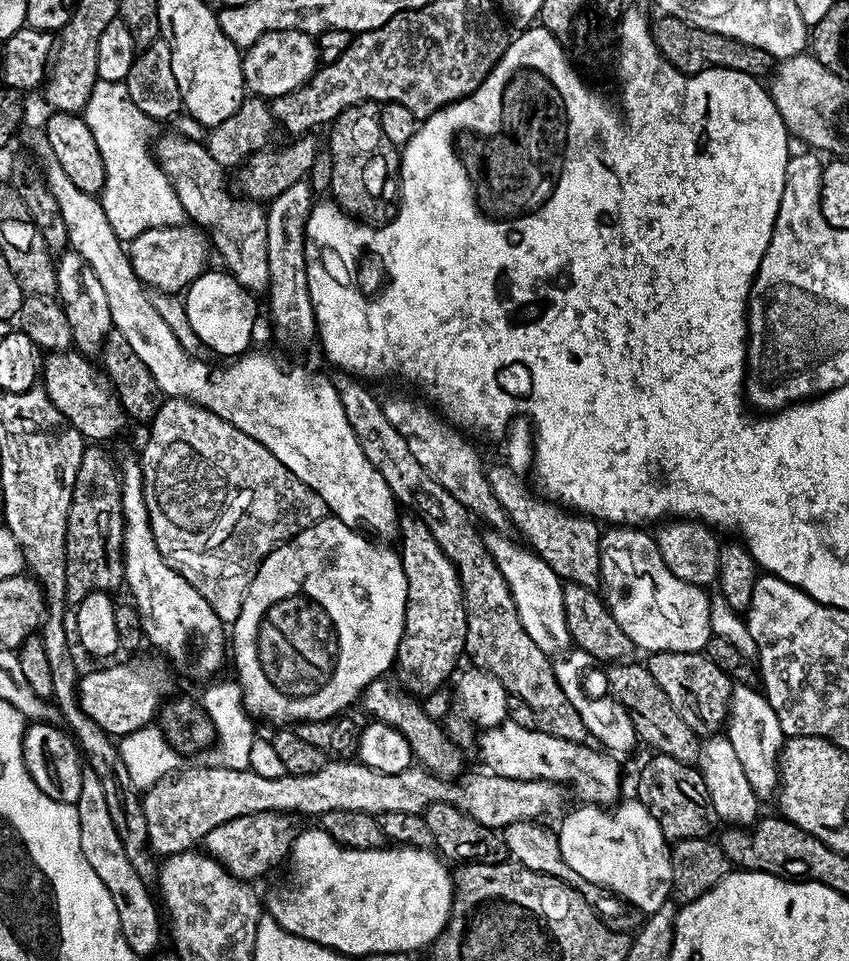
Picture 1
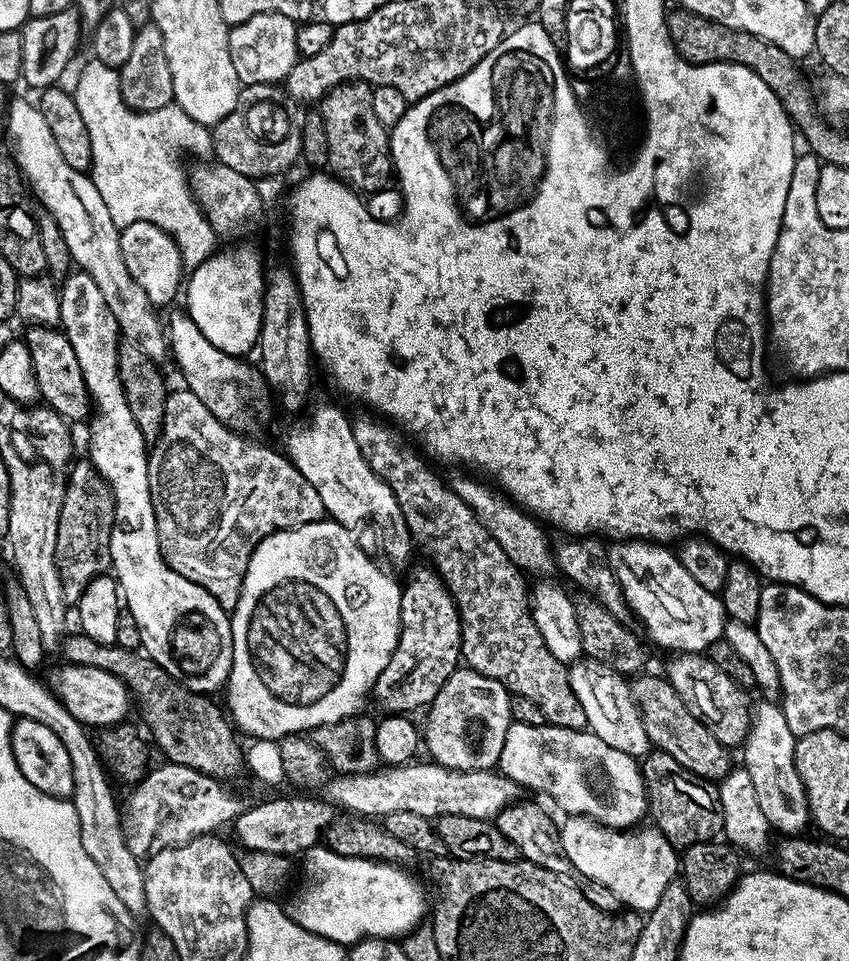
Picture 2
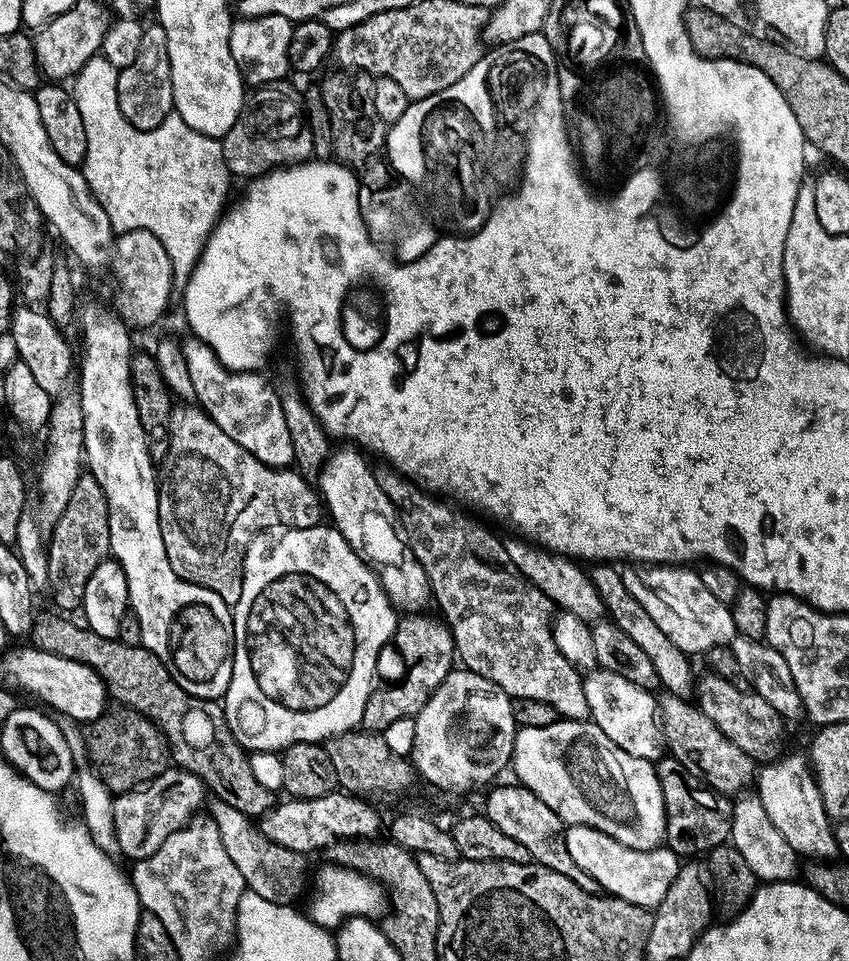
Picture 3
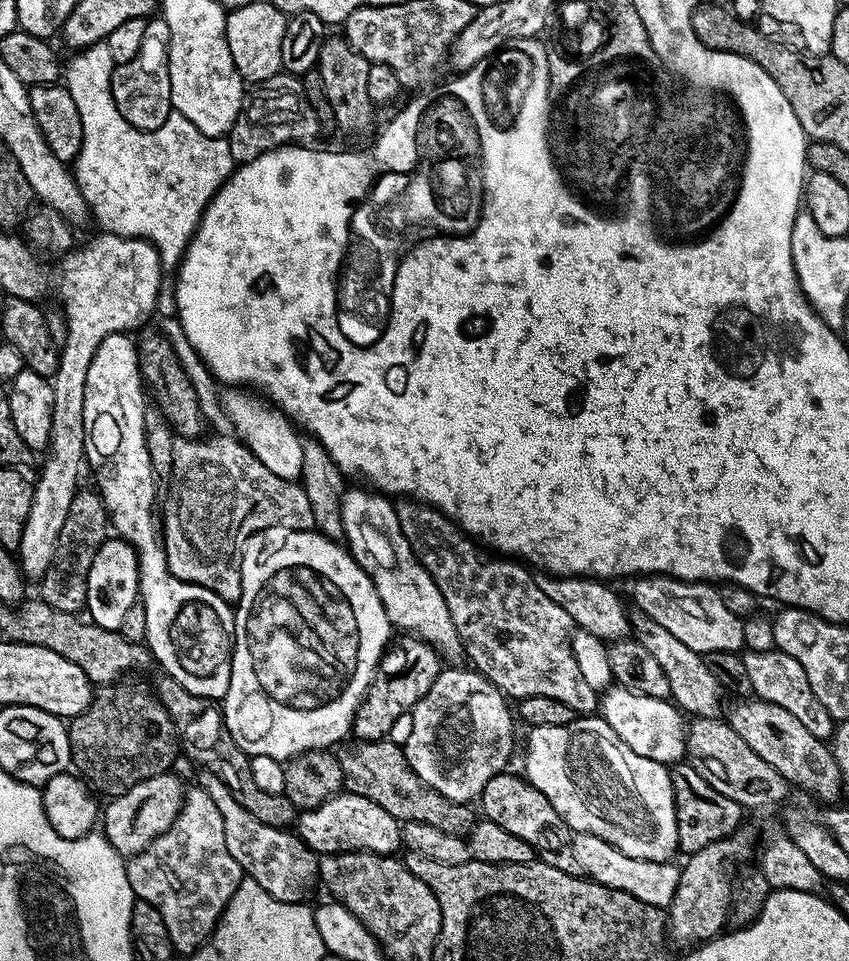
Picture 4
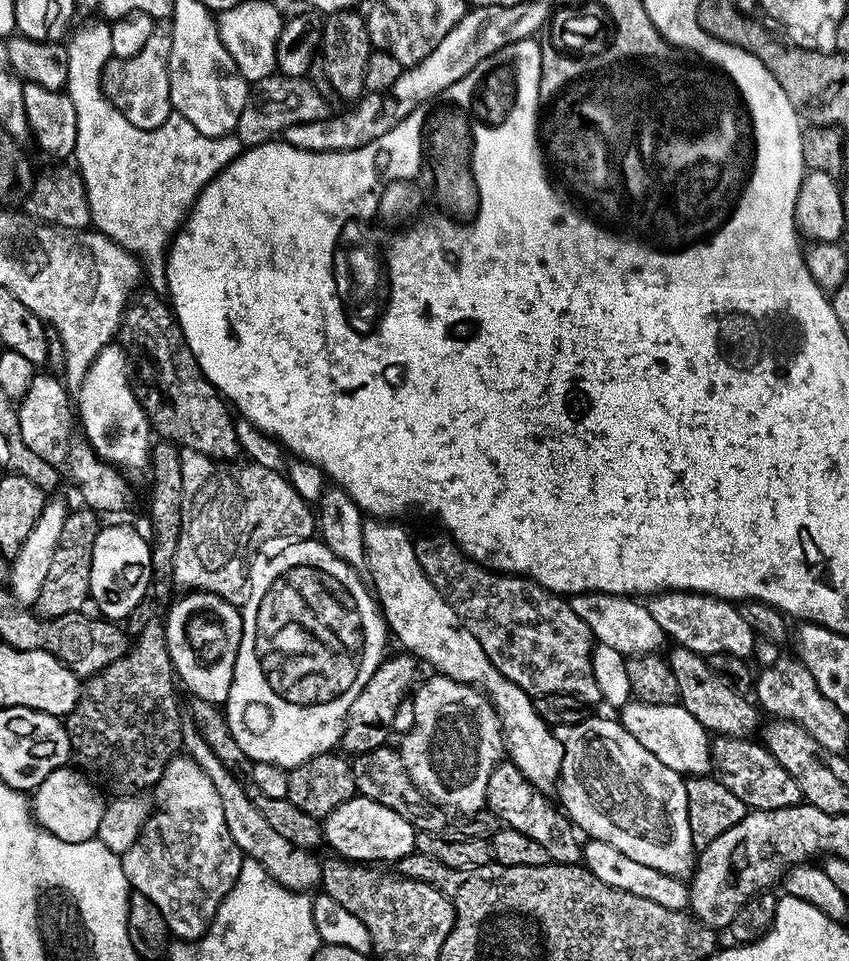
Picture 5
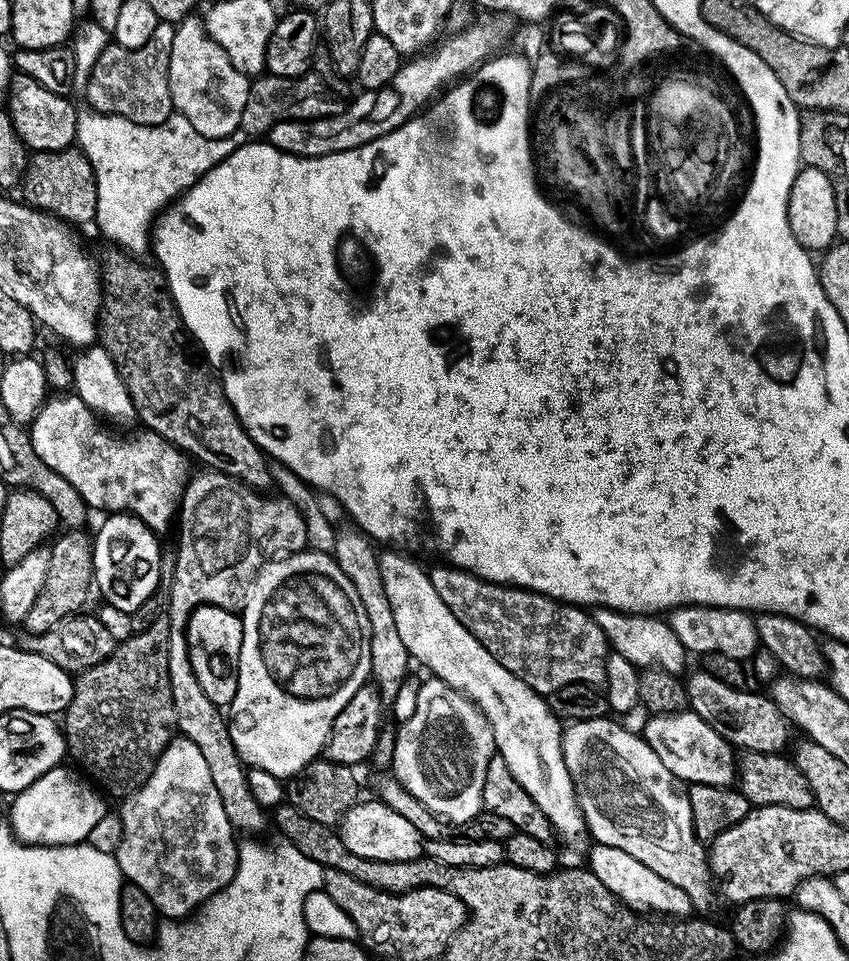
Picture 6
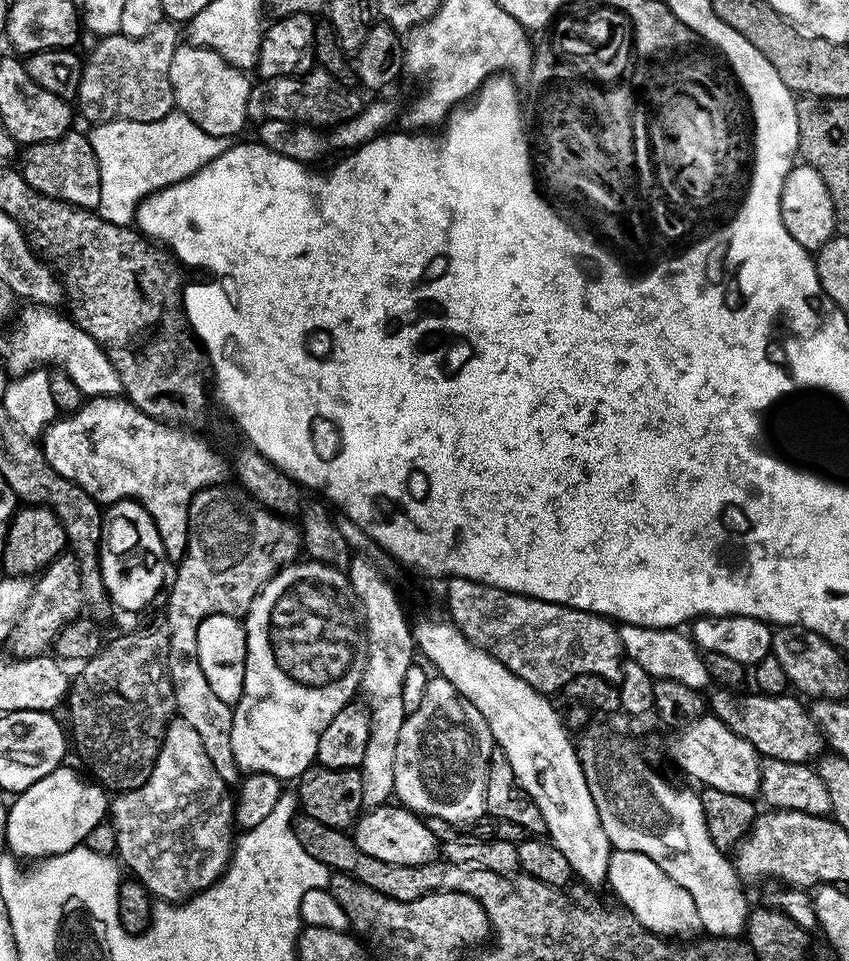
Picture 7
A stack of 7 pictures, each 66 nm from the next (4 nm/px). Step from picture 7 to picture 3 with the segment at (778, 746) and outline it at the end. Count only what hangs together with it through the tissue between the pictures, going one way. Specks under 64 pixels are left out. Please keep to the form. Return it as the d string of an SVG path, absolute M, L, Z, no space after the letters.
M608 562L593 563L590 568L590 577L602 598L607 619L616 624L618 630L622 630L622 634L628 635L649 656L650 663L653 664L656 671L659 687L661 689L664 687L663 691L667 695L691 697L694 692L694 676L692 680L692 664L688 661L691 660L689 653L674 646L674 642L670 642L670 638L666 638L666 634L662 634L662 630L658 630L654 618L650 618L650 614L646 614L646 610L642 610L638 598L634 598L634 594L630 594L630 590L626 590L626 582L622 582L620 574L621 569Z

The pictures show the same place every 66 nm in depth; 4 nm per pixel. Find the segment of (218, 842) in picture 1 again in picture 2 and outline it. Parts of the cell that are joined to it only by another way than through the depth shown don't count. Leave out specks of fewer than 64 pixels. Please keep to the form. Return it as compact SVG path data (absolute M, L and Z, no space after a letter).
M306 794L292 795L296 796L264 800L253 808L252 805L245 807L234 821L241 849L292 858L295 857L295 852L303 854L321 843L324 832L334 819L333 805L323 798L310 800Z

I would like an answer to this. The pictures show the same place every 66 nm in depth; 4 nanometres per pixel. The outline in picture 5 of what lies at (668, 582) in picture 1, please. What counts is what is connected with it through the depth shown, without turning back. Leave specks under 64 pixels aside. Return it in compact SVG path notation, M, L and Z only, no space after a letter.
M658 592L647 601L647 606L665 637L673 636L679 647L699 652L705 658L723 652L745 658L753 655L757 633L742 618L735 603L702 592Z

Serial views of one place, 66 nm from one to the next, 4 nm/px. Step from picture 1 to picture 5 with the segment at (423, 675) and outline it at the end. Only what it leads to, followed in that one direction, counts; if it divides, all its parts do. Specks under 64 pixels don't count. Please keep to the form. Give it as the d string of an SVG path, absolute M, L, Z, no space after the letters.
M411 654L400 655L404 656L389 655L381 660L374 674L370 674L370 682L362 686L362 694L358 694L354 702L350 702L350 710L344 719L344 733L340 735L339 742L339 747L345 748L343 751L349 757L361 756L363 752L385 747L389 743L388 735L392 736L394 732L392 728L394 714L398 713L399 704L413 691L417 683L416 657Z

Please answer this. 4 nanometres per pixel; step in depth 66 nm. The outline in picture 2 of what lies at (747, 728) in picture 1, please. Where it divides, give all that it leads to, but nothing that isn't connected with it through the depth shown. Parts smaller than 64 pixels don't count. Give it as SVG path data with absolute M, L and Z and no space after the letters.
M762 700L762 703L757 707L756 705L753 707L752 721L749 724L747 738L742 745L742 753L744 752L742 766L750 775L756 799L771 829L774 829L776 832L777 830L780 831L780 834L800 834L805 831L804 827L810 824L806 790L802 786L802 780L794 762L794 750L796 749L797 739L798 737L792 733L790 726L786 722L783 707L770 700Z

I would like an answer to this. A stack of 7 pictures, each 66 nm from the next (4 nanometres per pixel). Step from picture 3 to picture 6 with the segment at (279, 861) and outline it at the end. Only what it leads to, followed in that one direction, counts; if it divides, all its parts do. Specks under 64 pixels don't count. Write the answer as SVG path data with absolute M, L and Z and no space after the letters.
M180 638L168 641L168 673L170 674L170 694L174 694L176 727L179 735L190 738L206 758L210 774L214 777L214 787L222 797L222 806L226 806L226 818L230 818L233 829L244 834L258 834L264 828L265 809L254 798L252 787L248 785L246 765L236 753L234 742L228 736L228 720L221 709L210 698L198 682L194 670L188 661L188 641Z

